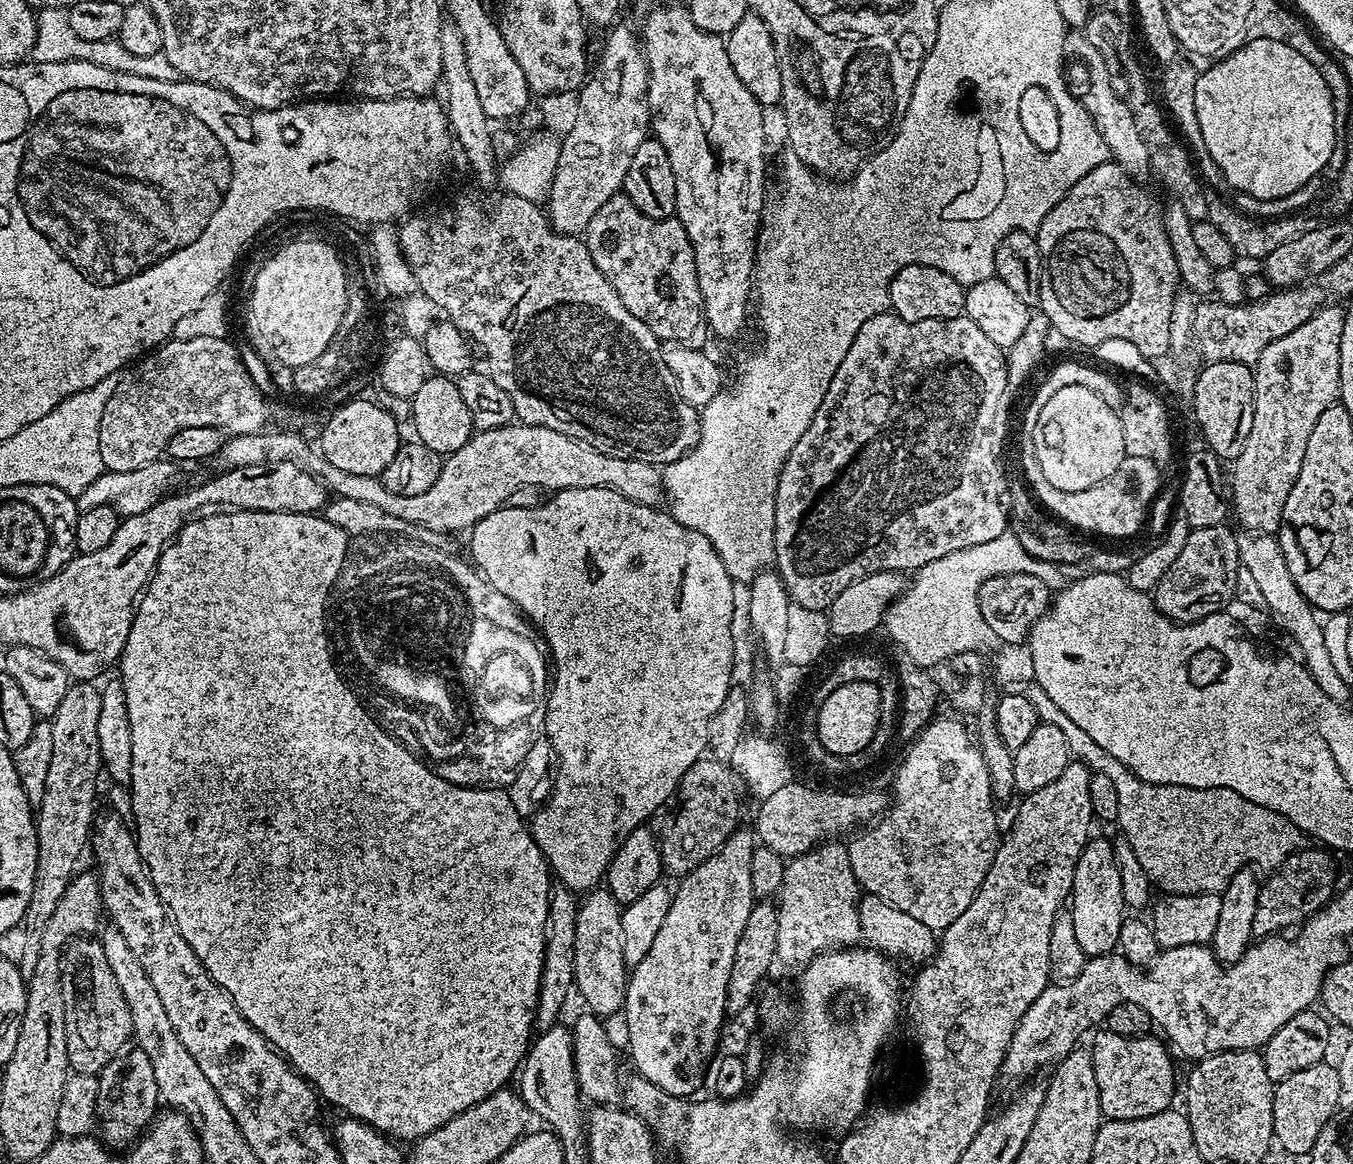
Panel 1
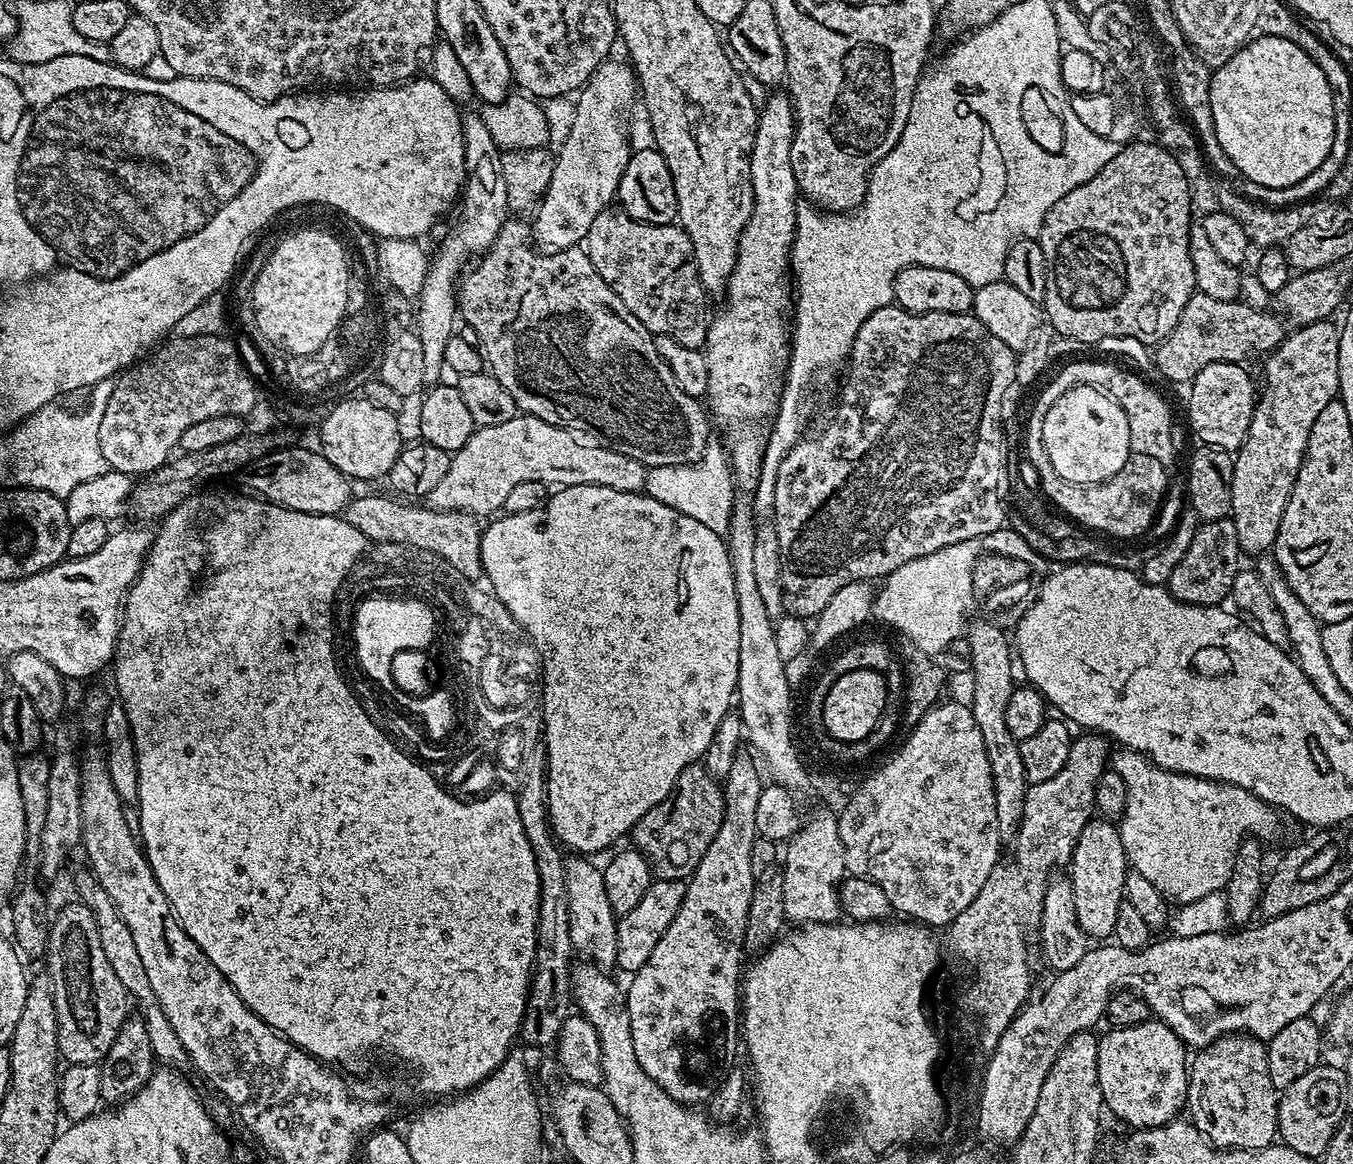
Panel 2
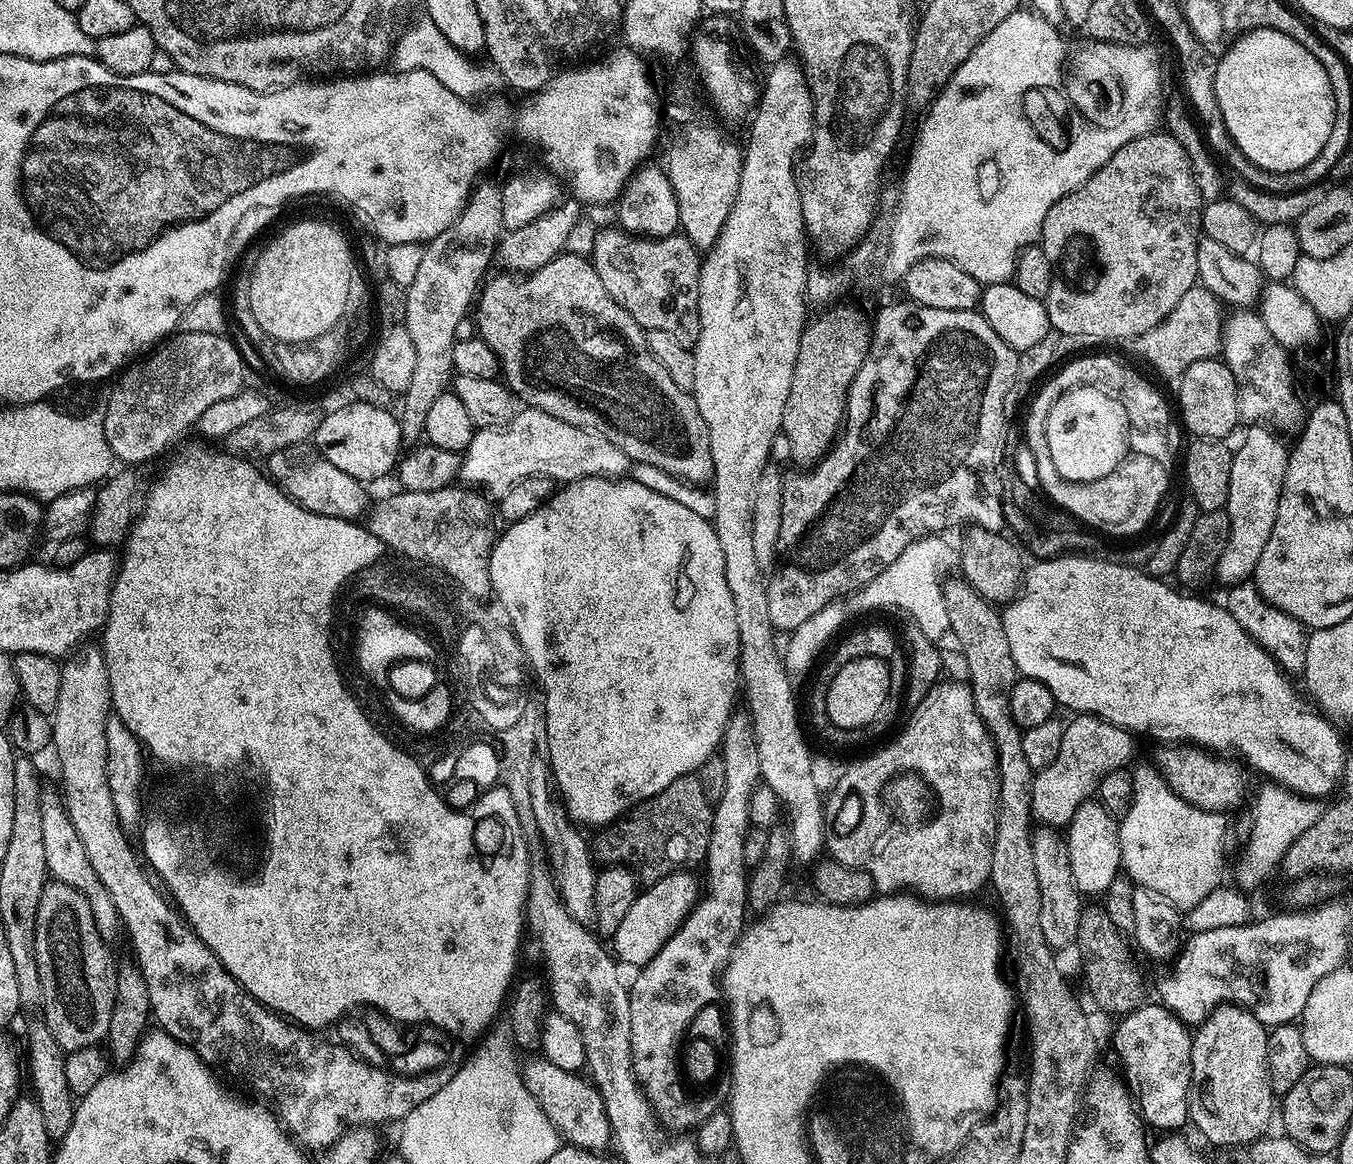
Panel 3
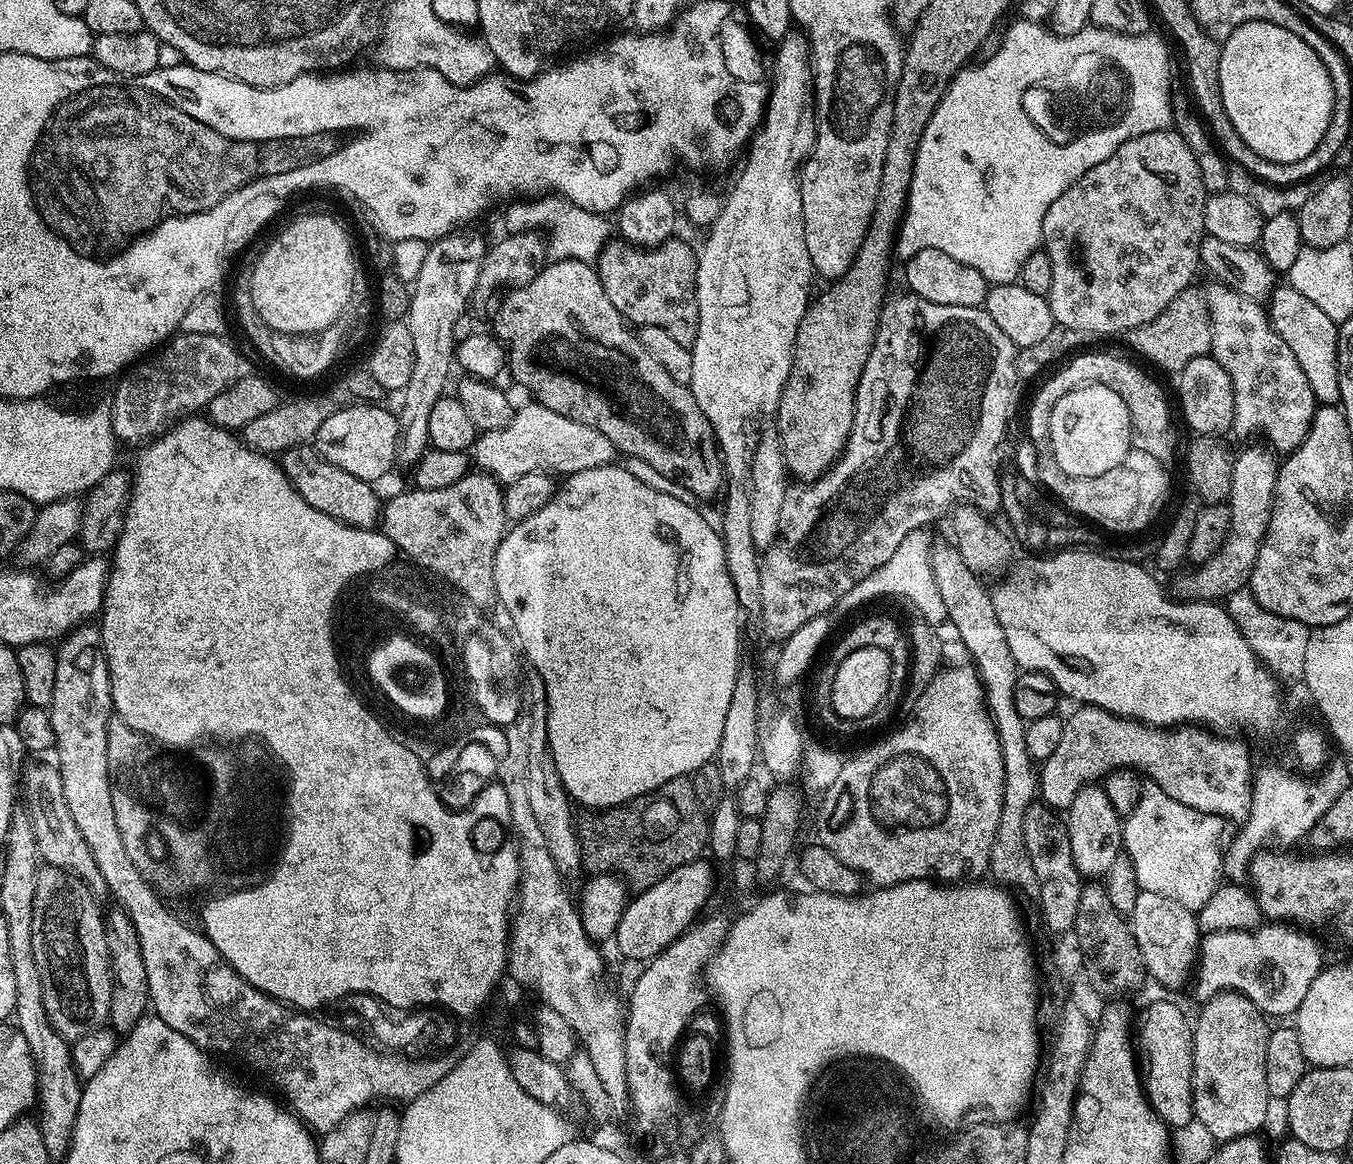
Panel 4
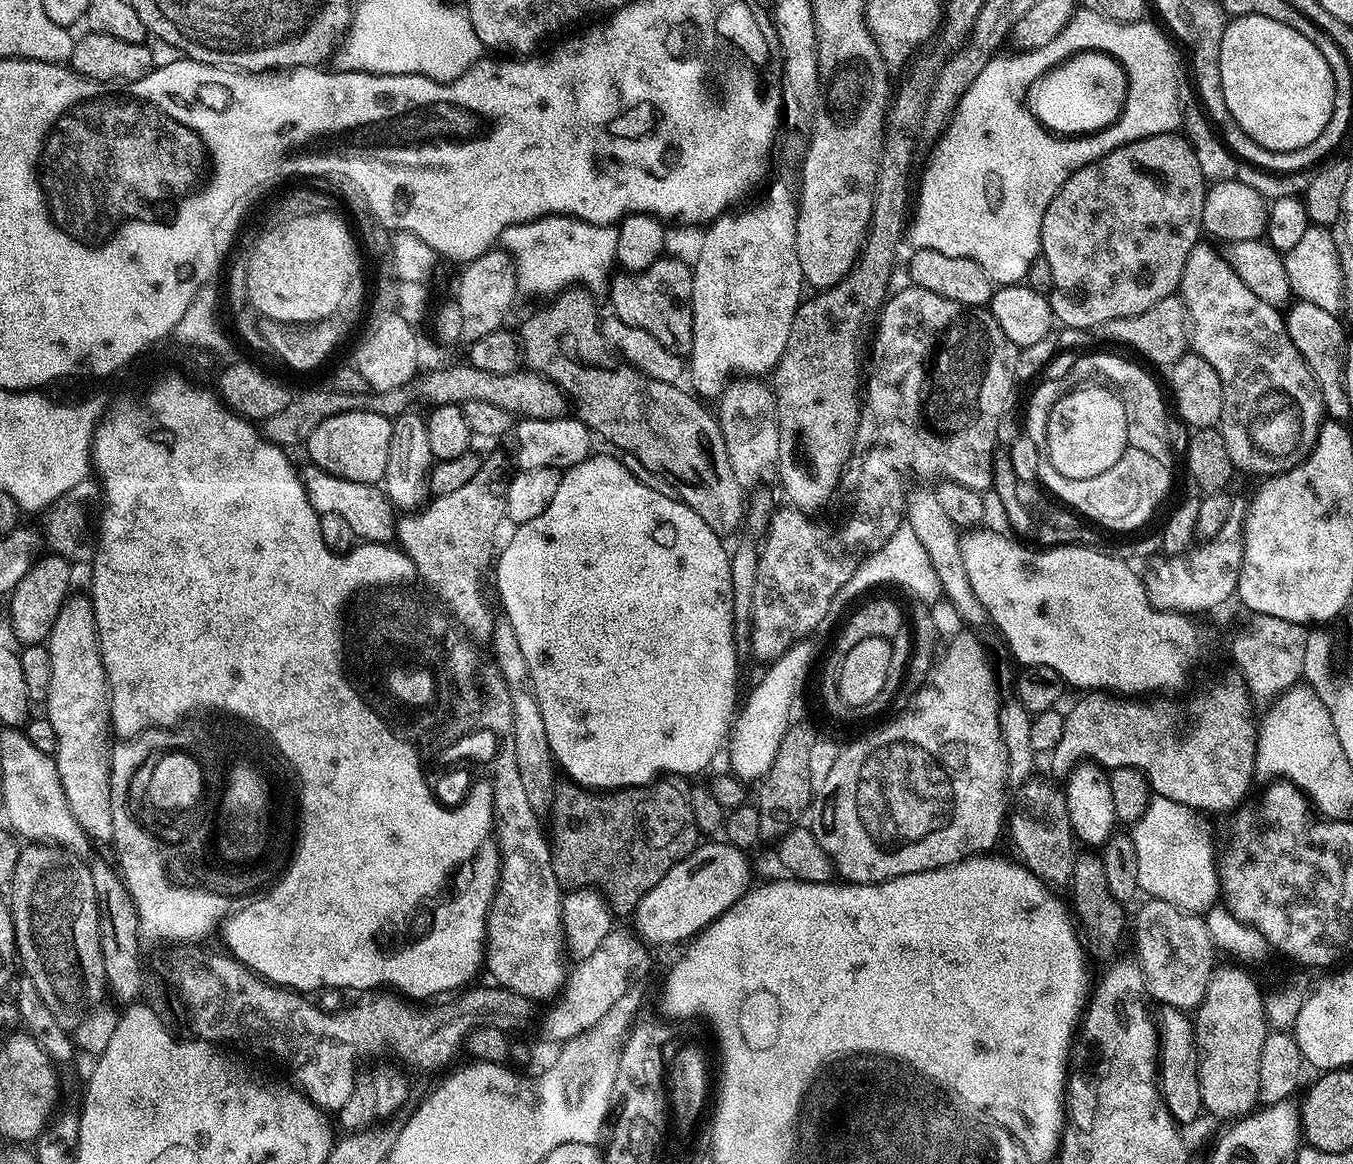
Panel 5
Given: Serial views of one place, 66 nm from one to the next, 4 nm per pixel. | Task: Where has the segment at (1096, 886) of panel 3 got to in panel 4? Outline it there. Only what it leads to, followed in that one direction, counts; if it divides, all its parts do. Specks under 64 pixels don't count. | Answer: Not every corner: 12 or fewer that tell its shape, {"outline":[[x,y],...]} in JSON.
{"outline":[[1088,784],[1066,810],[1070,854],[1102,878],[1122,854],[1122,818]]}

